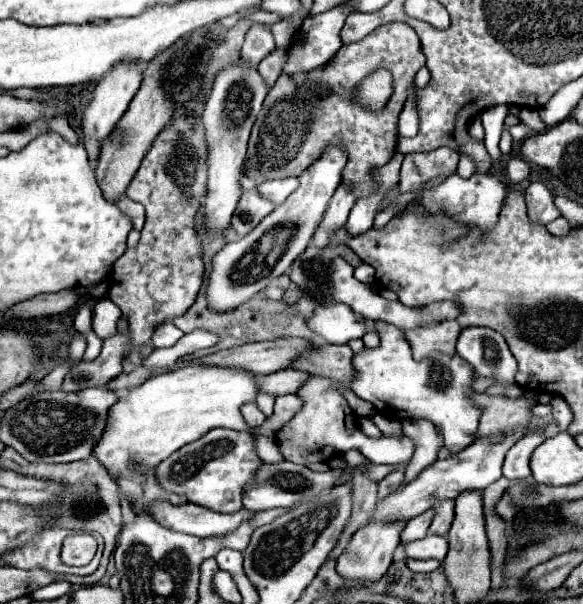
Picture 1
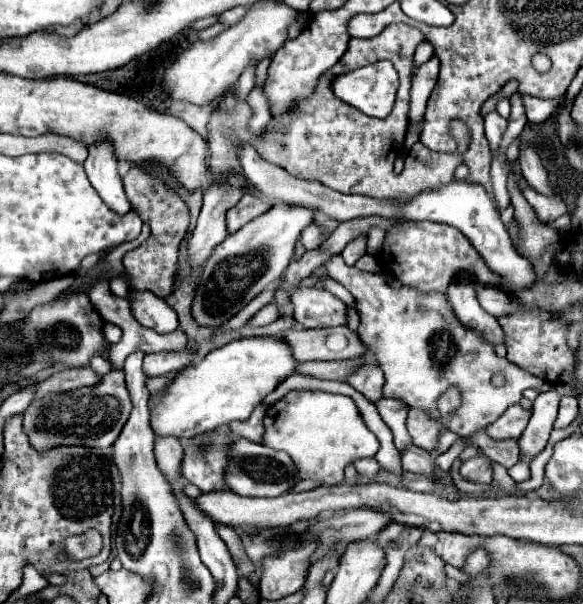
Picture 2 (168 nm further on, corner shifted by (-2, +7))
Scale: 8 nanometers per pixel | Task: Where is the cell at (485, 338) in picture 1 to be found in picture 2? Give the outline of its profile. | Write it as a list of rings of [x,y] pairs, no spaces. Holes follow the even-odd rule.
[[[461,275],[453,285],[447,289],[449,303],[453,307],[455,317],[465,325],[467,329],[473,329],[481,335],[481,339],[493,347],[505,345],[503,329],[499,327],[497,319],[481,309],[477,299],[473,297],[475,283],[469,281],[469,275]]]

